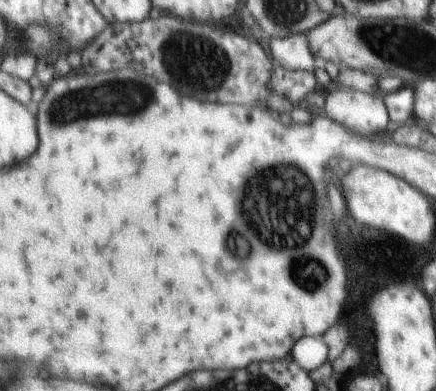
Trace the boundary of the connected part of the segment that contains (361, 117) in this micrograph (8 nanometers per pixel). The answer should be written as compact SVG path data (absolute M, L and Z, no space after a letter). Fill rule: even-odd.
M340 87L327 92L323 100L326 117L355 134L380 135L391 126L380 95Z

